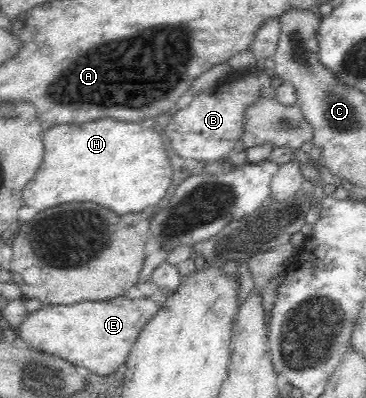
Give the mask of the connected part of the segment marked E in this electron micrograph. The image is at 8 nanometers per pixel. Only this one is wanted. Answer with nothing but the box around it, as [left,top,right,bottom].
[20,296,164,377]

